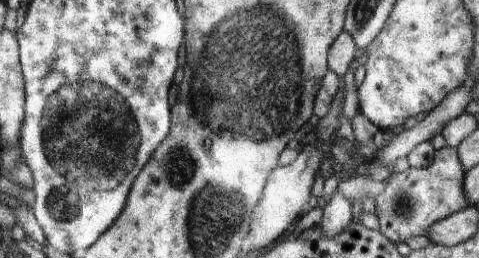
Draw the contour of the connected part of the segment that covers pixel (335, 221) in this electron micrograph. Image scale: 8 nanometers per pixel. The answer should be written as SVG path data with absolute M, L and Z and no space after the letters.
M334 193L330 196L323 211L323 218L318 226L327 237L338 235L353 222L351 200L342 193Z

